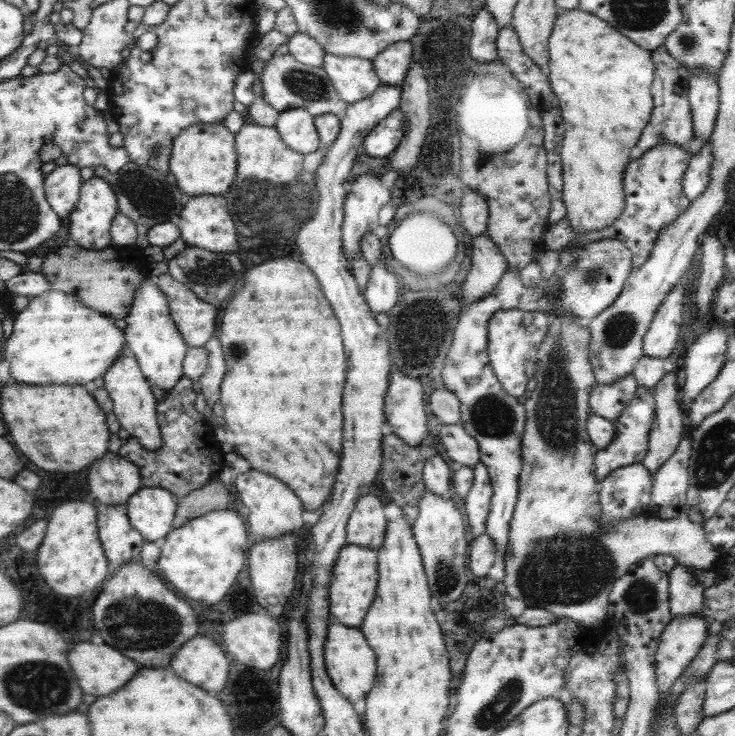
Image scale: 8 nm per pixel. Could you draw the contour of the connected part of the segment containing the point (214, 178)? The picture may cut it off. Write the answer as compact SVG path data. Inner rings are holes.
M196 124L176 136L170 152L169 172L176 177L177 188L189 197L202 194L218 196L235 182L237 158L235 134L230 133L224 124Z

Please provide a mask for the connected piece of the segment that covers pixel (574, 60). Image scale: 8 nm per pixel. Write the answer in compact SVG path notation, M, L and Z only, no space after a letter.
M561 9L556 17L552 34L549 38L548 56L549 56L549 69L548 74L549 82L551 83L551 90L555 96L557 106L562 109L562 119L565 127L564 139L562 140L561 147L561 170L563 177L563 191L562 199L566 205L566 217L572 225L572 229L576 233L582 231L592 231L594 229L602 229L612 225L614 220L618 219L620 213L624 211L624 191L622 187L623 173L625 167L630 161L630 151L638 143L640 134L650 121L650 116L653 109L651 86L654 80L654 63L652 62L651 51L638 46L632 42L627 36L624 36L618 29L614 28L610 23L602 20L602 18L593 15L584 9Z

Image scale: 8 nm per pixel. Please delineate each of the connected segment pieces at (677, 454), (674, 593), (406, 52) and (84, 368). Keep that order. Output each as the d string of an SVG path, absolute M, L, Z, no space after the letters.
M682 439L672 456L656 469L651 488L653 506L648 514L667 520L682 513L690 486L688 465L691 454L691 440Z
M678 564L668 573L668 578L669 604L673 617L700 615L705 599L697 573Z
M399 41L374 56L372 66L381 84L400 87L413 61L411 41Z
M49 290L35 296L24 310L14 315L13 331L6 340L4 360L10 362L11 380L33 385L65 384L90 386L91 381L104 376L108 368L120 358L126 349L124 331L114 323L115 319L88 308L72 293Z

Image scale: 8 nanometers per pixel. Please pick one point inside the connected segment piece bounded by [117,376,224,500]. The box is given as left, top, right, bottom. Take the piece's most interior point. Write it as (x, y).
(190, 457)

